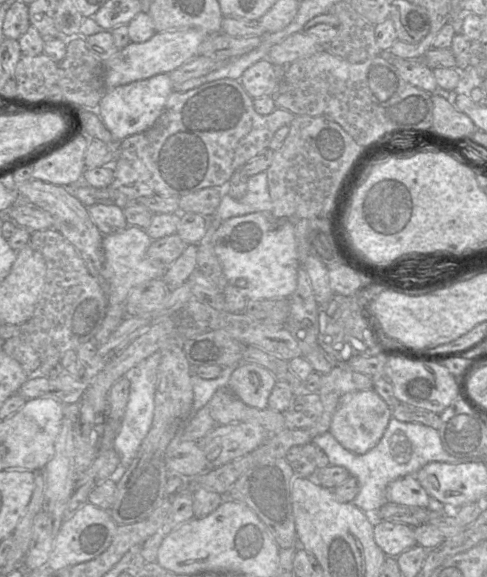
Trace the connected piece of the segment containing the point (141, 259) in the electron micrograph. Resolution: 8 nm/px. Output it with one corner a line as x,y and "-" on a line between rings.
128,226
120,232
103,237
102,247
105,256
103,276
108,296
108,309
100,330
90,340
98,346
98,349
126,317
126,301
131,289
149,280
161,279
168,270
168,265
147,257
147,249
152,241
146,231
137,226

